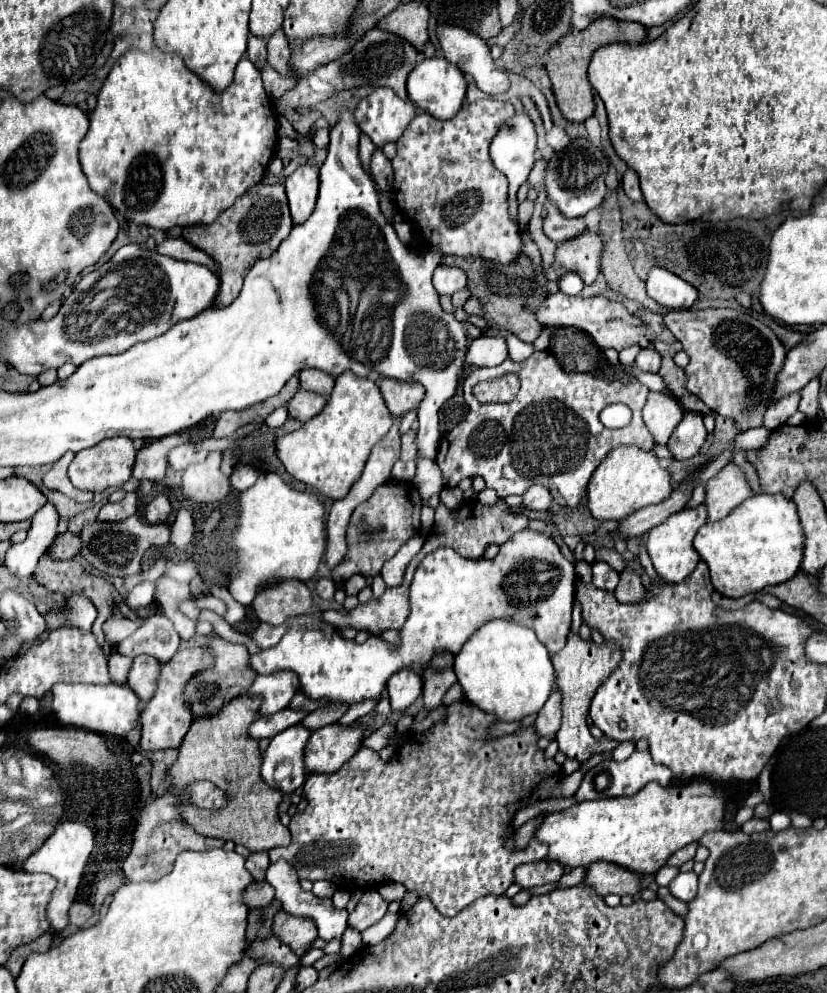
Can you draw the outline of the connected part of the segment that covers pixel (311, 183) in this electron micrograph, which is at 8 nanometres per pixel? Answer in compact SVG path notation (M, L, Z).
M309 163L299 165L293 175L285 179L285 189L293 221L303 223L315 209L319 189L319 167Z

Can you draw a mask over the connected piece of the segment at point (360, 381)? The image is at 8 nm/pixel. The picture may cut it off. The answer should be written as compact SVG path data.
M345 371L335 379L333 393L321 413L303 423L301 429L283 435L277 441L277 455L293 479L307 483L323 497L343 499L351 485L361 477L373 445L387 435L391 425L393 415L389 413L377 383Z

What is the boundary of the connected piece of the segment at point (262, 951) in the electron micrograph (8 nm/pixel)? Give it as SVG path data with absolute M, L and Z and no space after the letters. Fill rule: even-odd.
M269 937L265 941L255 941L249 949L249 955L253 959L259 959L259 963L277 963L283 967L293 967L299 957L287 947L283 945L277 937Z

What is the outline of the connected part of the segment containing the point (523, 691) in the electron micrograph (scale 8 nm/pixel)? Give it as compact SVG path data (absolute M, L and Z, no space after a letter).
M493 619L485 623L481 629L477 629L477 633L473 633L473 637L469 637L463 649L455 655L453 667L455 667L457 683L463 687L465 699L477 705L481 711L497 715L499 721L517 721L531 713L541 711L541 707L545 705L545 701L553 691L553 665L545 645L537 641L533 629L509 619Z

